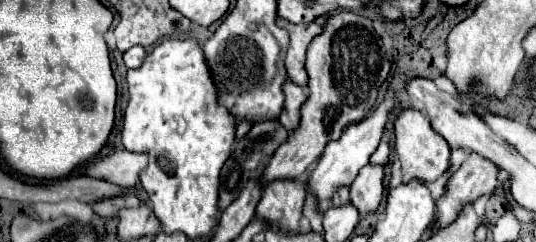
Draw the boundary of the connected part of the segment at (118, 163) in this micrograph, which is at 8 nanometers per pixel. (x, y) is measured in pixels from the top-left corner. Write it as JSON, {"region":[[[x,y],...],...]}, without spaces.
{"region":[[[114,152],[102,160],[90,162],[84,168],[84,174],[92,176],[92,178],[100,178],[100,180],[108,180],[114,182],[118,186],[134,186],[138,182],[138,176],[142,172],[142,168],[146,166],[146,152]]]}

